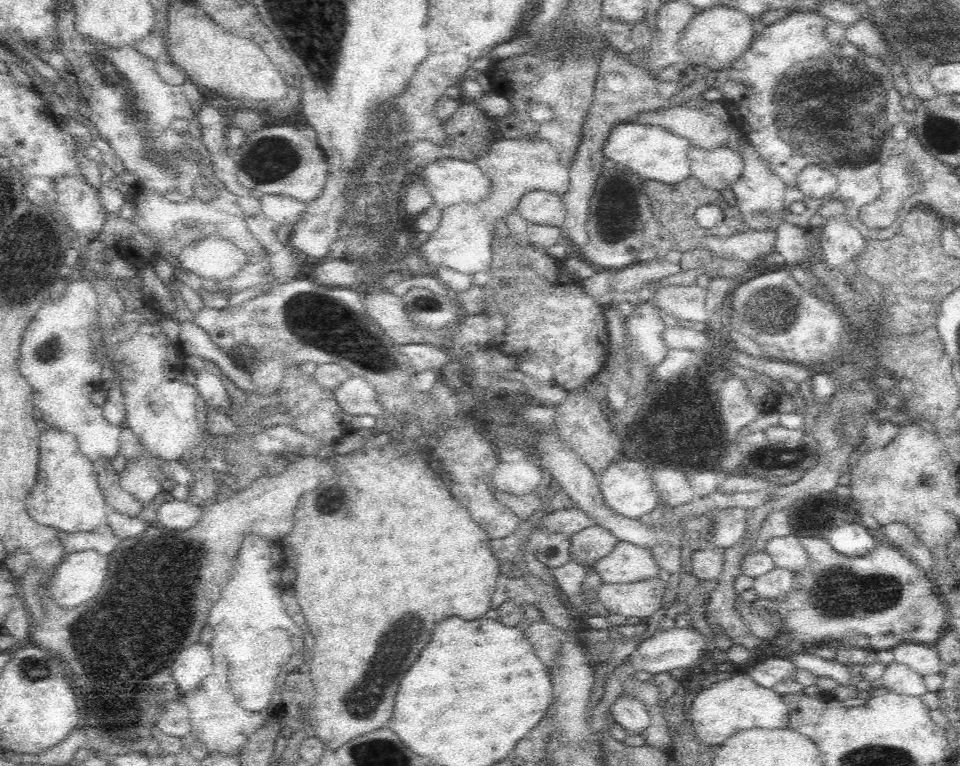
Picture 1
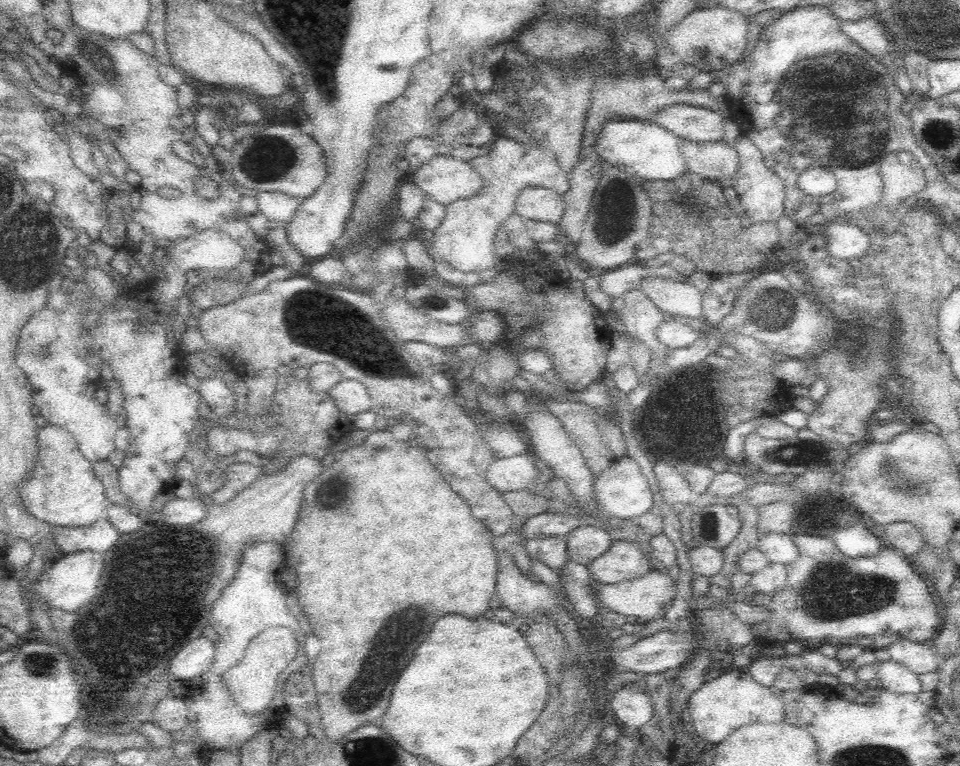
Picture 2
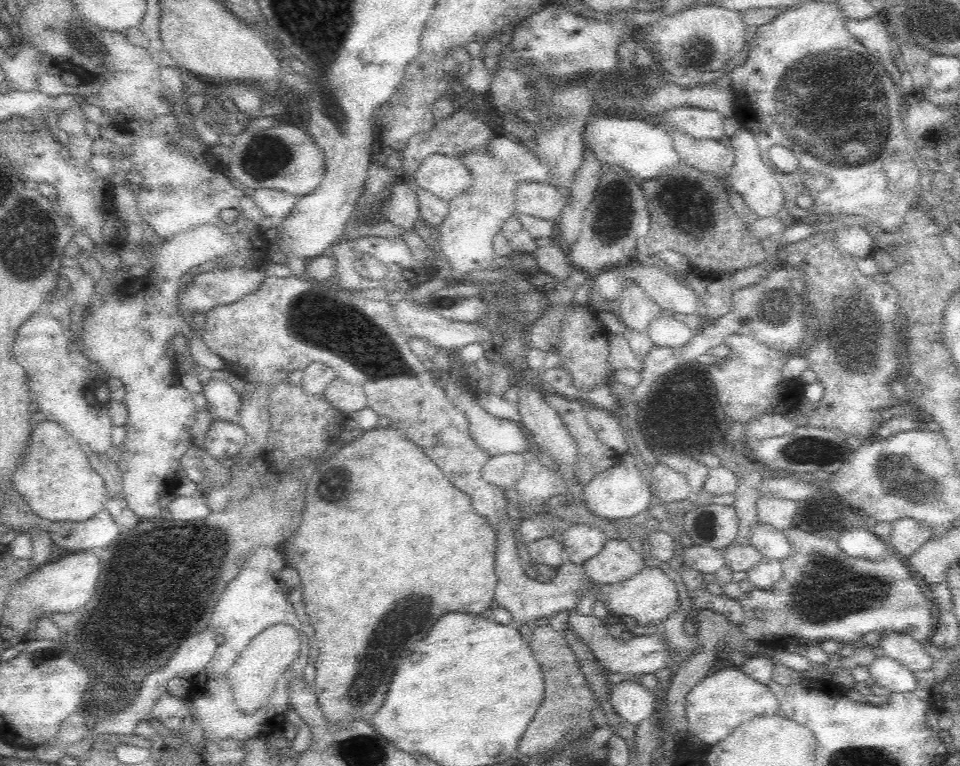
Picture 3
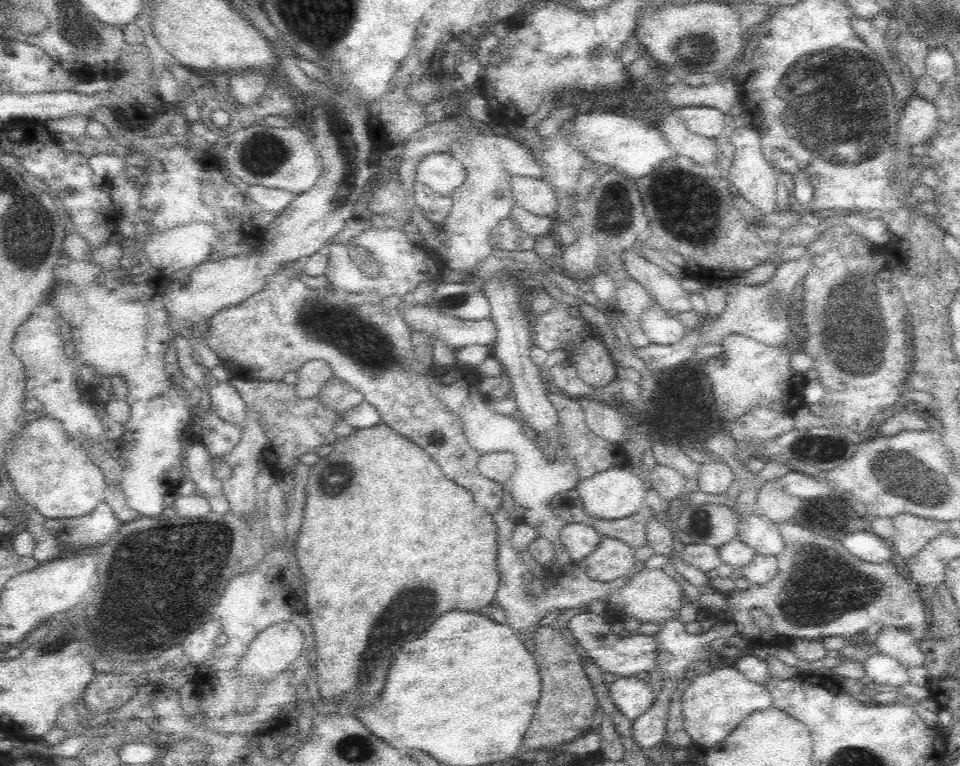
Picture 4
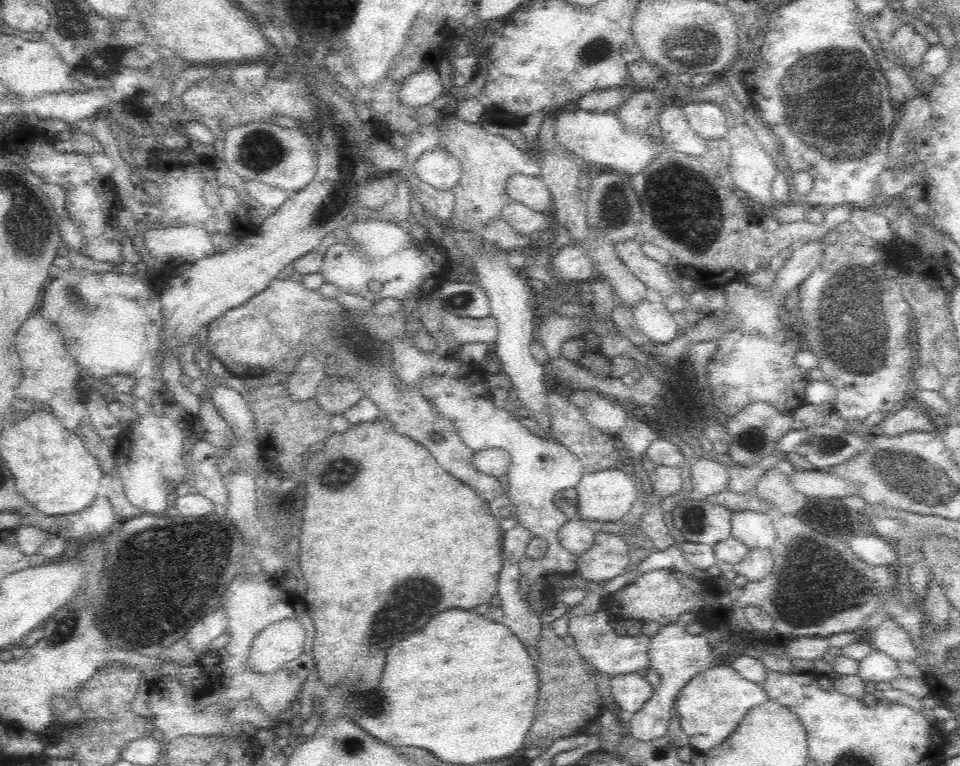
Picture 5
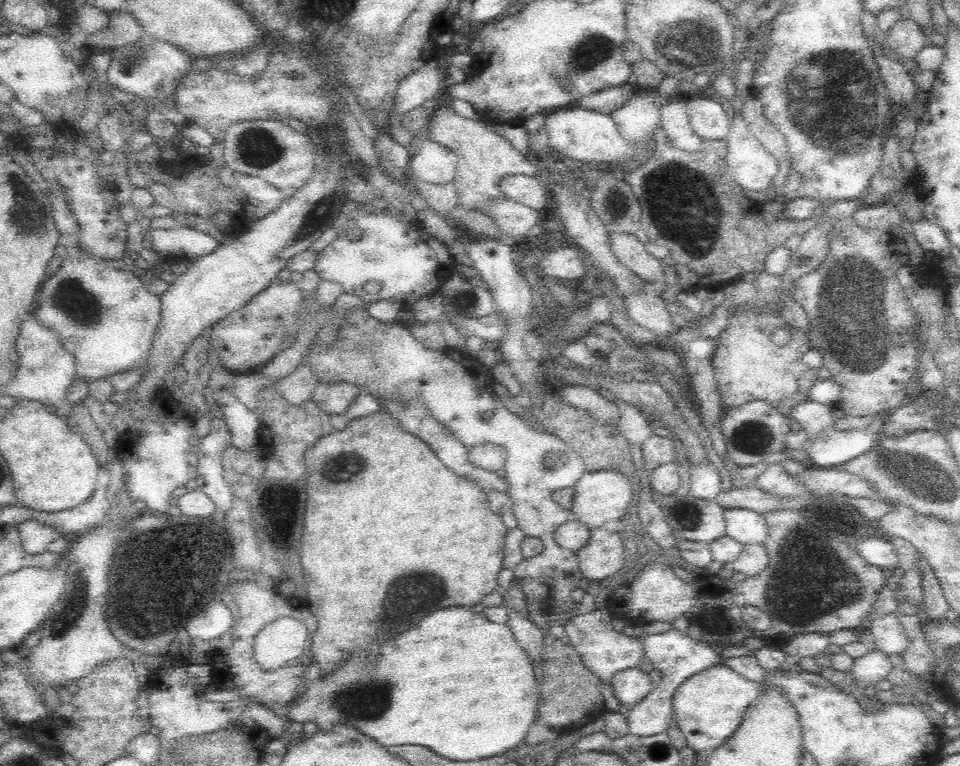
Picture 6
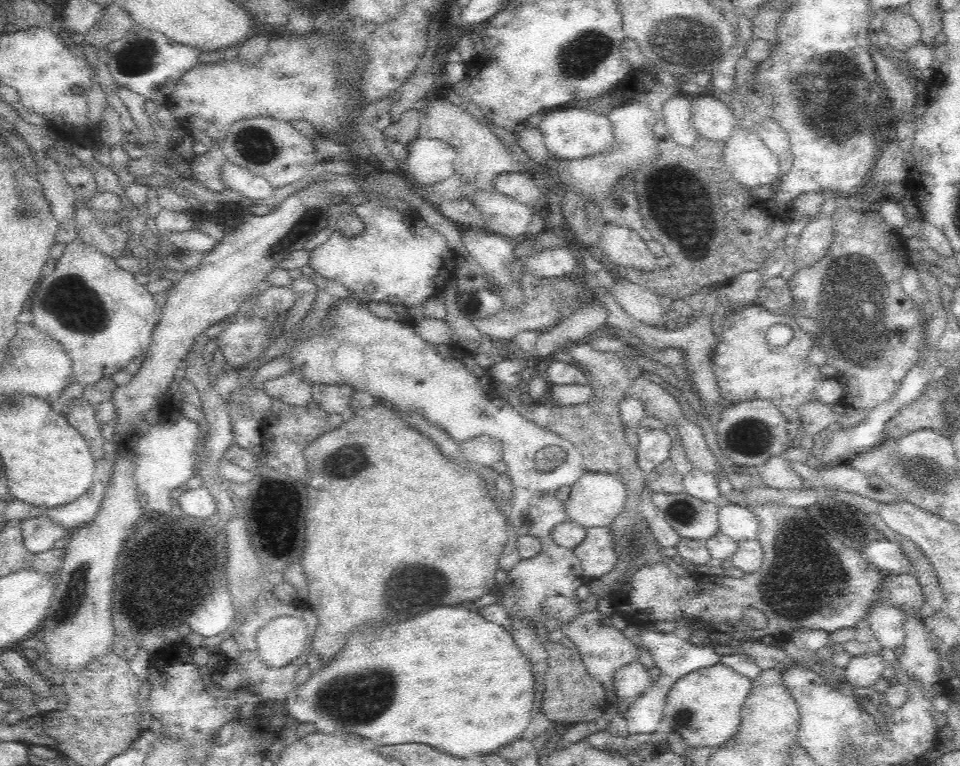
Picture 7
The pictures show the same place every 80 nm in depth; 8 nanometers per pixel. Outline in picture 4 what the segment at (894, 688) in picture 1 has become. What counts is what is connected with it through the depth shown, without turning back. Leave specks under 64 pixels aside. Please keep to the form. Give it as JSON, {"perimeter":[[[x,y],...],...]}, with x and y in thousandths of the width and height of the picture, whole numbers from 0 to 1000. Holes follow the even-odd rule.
{"perimeter":[[[914,852],[904,854],[901,860],[898,862],[901,875],[901,884],[907,885],[915,893],[923,896],[931,896],[931,898],[938,898],[950,890],[946,873],[941,871],[936,863],[928,856]]]}

